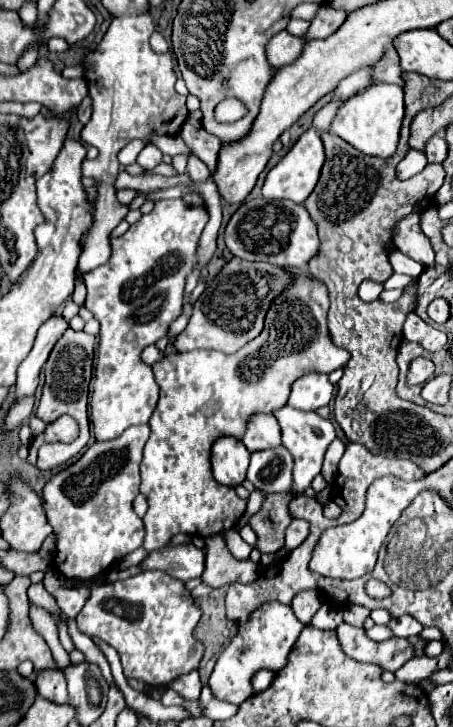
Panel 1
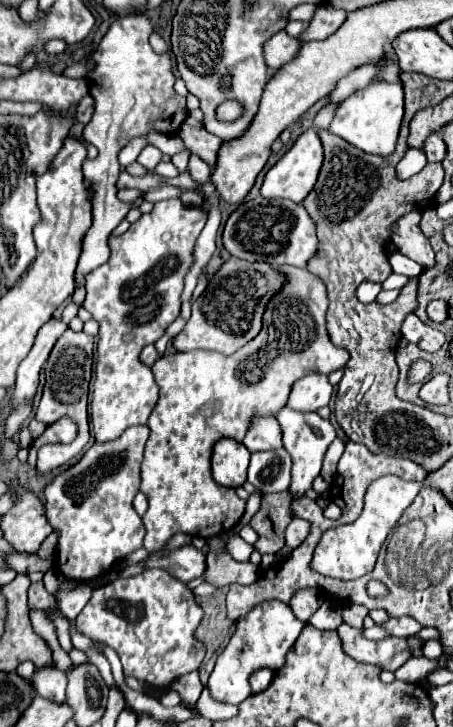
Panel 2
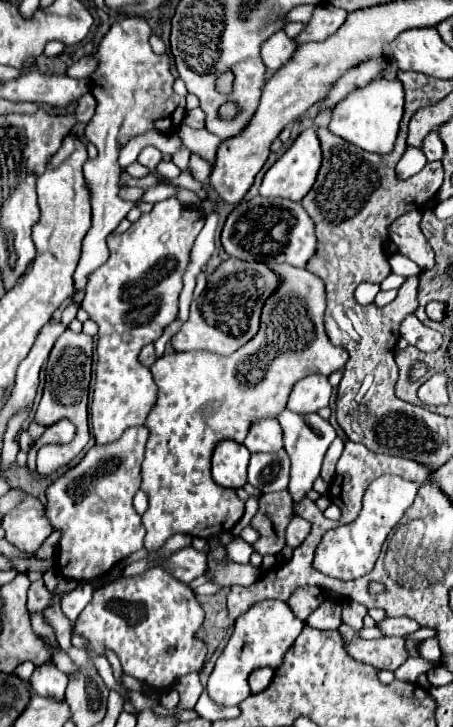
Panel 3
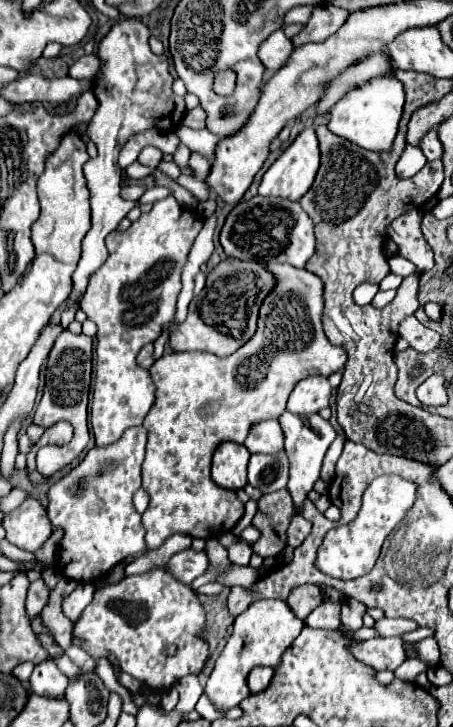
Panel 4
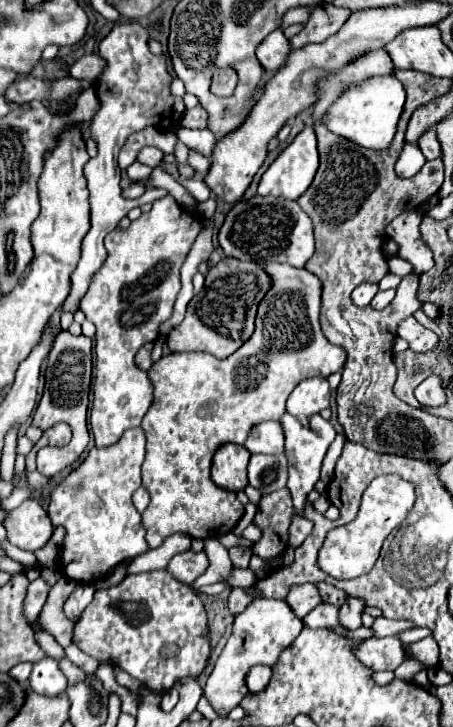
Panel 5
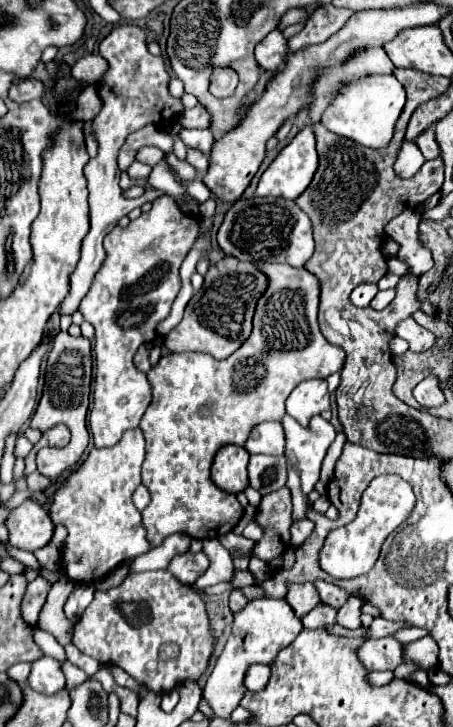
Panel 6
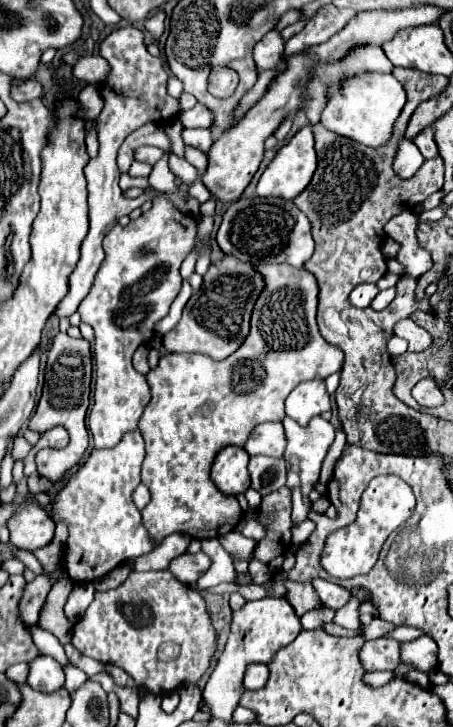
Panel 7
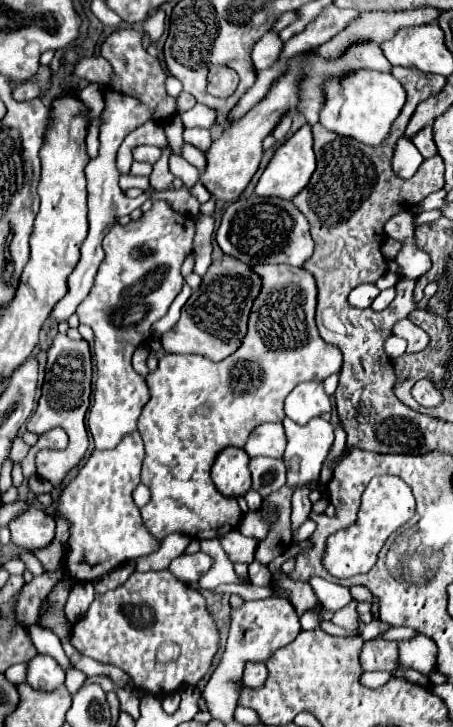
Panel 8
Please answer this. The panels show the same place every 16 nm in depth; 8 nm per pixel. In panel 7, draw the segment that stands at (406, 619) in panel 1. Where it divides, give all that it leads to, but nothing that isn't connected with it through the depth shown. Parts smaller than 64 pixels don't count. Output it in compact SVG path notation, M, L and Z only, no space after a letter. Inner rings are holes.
M374 618L370 626L362 626L362 628L364 628L364 638L370 640L370 638L382 638L382 636L390 634L392 630L398 628L398 624L392 624L392 622L386 622L386 620Z

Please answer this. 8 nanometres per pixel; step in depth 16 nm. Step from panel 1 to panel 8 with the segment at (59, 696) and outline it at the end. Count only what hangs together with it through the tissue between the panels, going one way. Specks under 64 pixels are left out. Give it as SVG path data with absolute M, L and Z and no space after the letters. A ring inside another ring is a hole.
M36 656L36 660L28 662L28 678L26 682L34 688L34 690L44 690L44 692L52 692L58 686L64 684L64 670L62 666L50 658L50 656Z

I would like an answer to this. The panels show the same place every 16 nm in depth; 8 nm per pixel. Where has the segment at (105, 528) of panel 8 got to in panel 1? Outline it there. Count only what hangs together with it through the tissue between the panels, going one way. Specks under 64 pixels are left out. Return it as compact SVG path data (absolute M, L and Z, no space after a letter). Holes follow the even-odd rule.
M132 426L116 440L94 442L74 464L54 474L42 488L44 510L56 536L54 564L72 580L102 576L124 554L142 546L144 524L132 510L140 486L142 450L150 426Z

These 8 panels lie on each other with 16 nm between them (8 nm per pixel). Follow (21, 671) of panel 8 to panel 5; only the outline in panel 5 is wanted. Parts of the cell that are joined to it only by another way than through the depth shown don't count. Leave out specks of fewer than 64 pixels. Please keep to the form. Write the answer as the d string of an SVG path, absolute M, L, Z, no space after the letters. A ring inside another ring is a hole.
M30 662L18 664L18 666L14 666L14 668L10 670L10 674L16 676L16 680L18 680L20 684L24 682L24 686L28 686L28 676L30 676L30 672L32 672L32 664L30 664Z

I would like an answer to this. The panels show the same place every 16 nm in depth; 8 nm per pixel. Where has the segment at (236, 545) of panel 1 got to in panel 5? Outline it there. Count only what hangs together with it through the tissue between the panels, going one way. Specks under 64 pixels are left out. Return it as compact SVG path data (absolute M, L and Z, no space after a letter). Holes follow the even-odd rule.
M239 546L229 549L229 556L233 562L233 565L239 568L248 567L251 555L251 549L245 549Z

